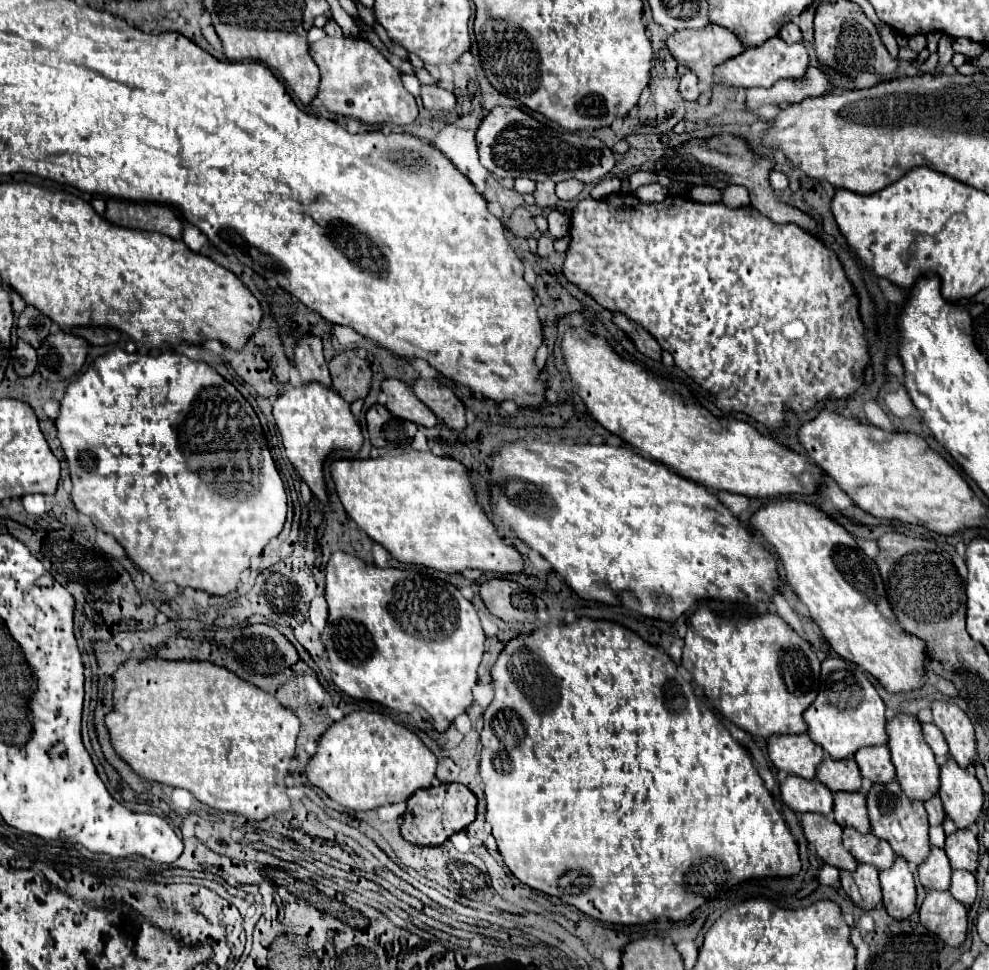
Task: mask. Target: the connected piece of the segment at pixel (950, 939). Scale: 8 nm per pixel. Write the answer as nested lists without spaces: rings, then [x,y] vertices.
[[[927,891],[919,917],[931,933],[951,947],[959,947],[967,937],[967,909],[949,891]]]

